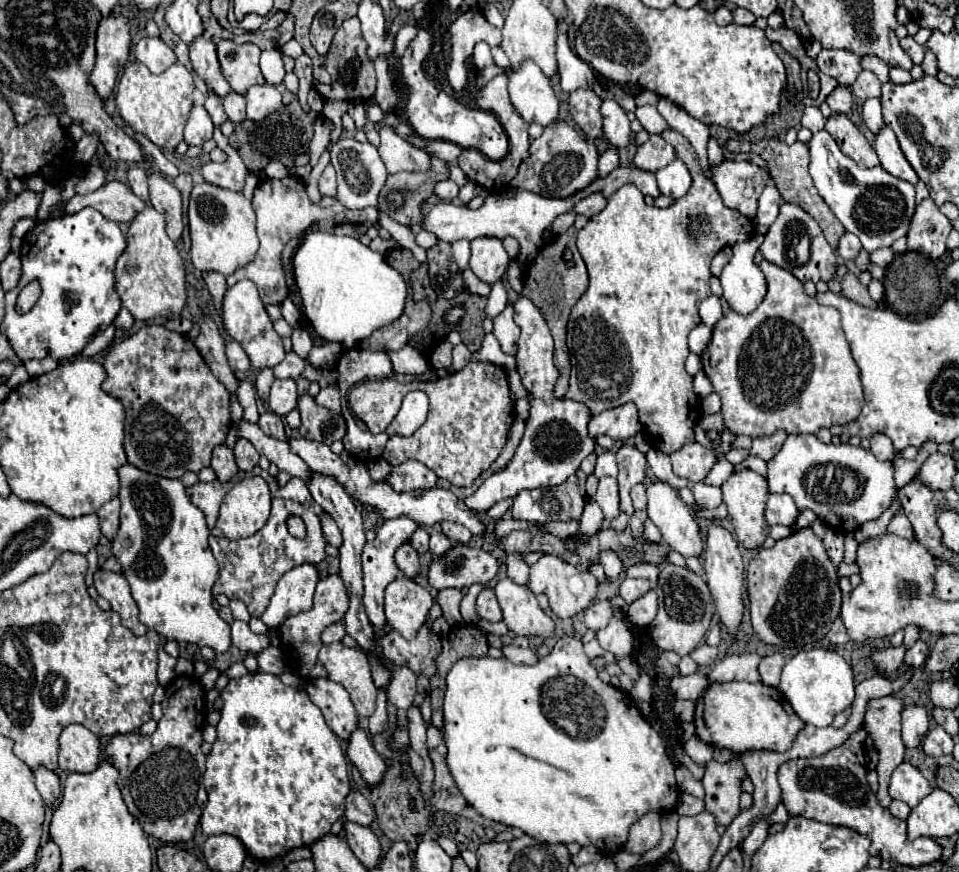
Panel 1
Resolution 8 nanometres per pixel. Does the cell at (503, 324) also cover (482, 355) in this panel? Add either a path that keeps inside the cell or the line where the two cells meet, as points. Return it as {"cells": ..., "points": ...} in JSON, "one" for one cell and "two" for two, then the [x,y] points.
{"cells":"two","points":[[492,333],[496,337],[496,340],[498,340],[498,342],[500,343],[502,352],[504,352],[504,354],[515,355]]}

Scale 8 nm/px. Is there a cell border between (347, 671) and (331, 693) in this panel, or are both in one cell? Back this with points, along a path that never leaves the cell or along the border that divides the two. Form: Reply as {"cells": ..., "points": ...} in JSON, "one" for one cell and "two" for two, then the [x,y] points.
{"cells":"two","points":[[327,677],[341,684],[348,691],[350,700],[354,704],[361,723]]}

